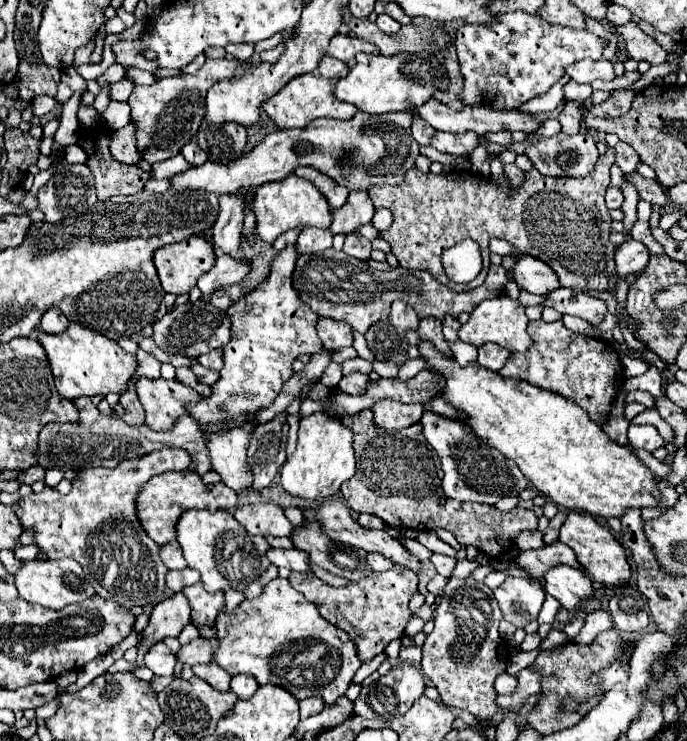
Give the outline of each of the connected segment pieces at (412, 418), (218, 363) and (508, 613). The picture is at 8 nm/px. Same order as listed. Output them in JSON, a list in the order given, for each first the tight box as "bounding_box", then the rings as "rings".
[{"bounding_box":[372,398,424,430],"rings":[[[388,398],[376,402],[372,406],[374,412],[374,424],[384,430],[402,430],[416,422],[420,422],[424,414],[424,406],[412,406],[412,404],[400,404],[392,402]]]},{"bounding_box":[198,350,222,370],"rings":[[[212,350],[210,354],[202,354],[202,356],[198,358],[198,362],[204,364],[206,368],[210,368],[210,370],[220,370],[220,368],[222,368],[222,352]]]},{"bounding_box":[494,576,546,628],"rings":[[[508,576],[502,586],[494,588],[494,598],[500,604],[504,620],[516,628],[524,628],[538,618],[546,592],[538,580]]]}]

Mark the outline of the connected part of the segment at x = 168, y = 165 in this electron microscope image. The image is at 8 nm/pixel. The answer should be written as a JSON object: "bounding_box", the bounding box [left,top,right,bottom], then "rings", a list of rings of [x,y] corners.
{"bounding_box":[150,154,190,180],"rings":[[[176,154],[168,160],[162,160],[162,162],[156,162],[152,164],[152,170],[150,170],[150,176],[156,178],[156,180],[162,180],[162,178],[170,178],[174,174],[180,174],[184,170],[188,170],[190,164],[184,160],[182,154]]]}

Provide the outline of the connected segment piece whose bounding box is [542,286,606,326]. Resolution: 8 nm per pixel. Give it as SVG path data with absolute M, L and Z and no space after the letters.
M564 286L552 290L546 294L546 300L542 302L544 308L554 308L560 314L570 314L570 316L580 316L592 324L600 324L606 312L606 304L598 298L592 298L584 292L568 290Z

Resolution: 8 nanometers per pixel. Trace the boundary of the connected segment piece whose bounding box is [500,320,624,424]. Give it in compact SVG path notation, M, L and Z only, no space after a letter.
M530 322L528 334L532 338L532 346L526 352L514 352L500 370L500 374L504 378L512 376L538 388L556 392L576 402L590 414L594 422L600 424L602 416L610 412L612 402L618 396L620 378L624 382L624 370L618 352L604 340L570 332L562 322Z

